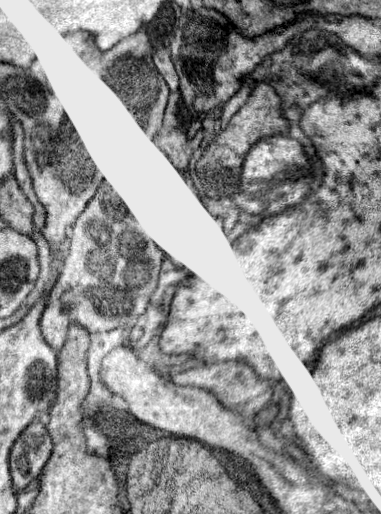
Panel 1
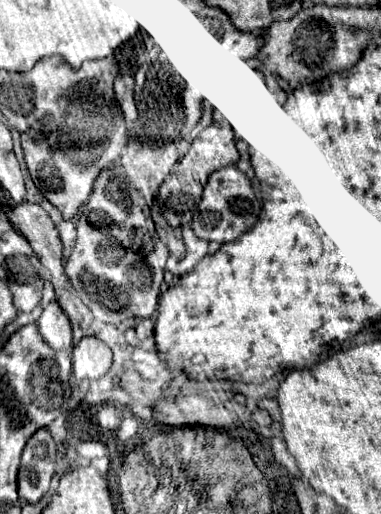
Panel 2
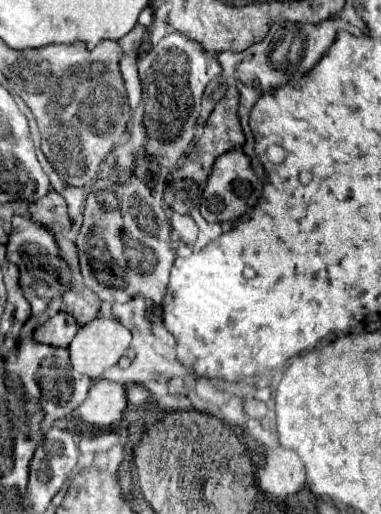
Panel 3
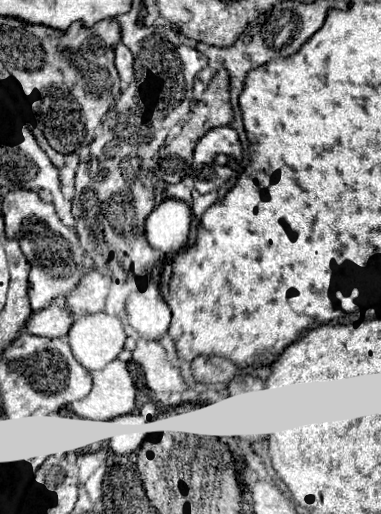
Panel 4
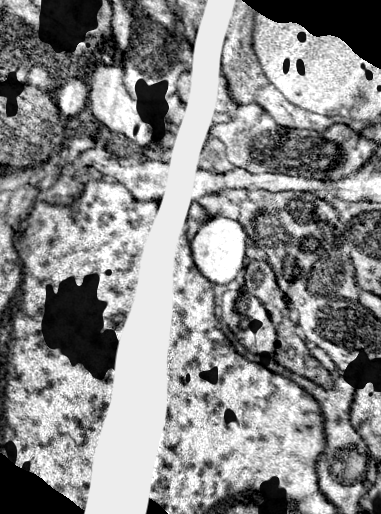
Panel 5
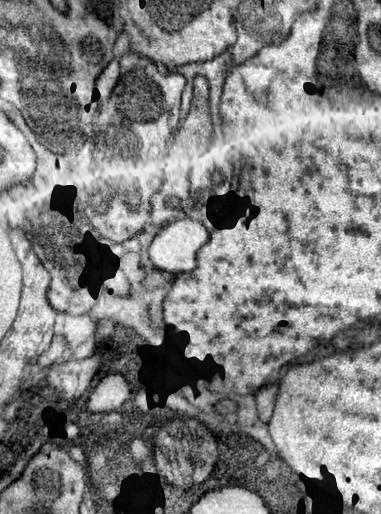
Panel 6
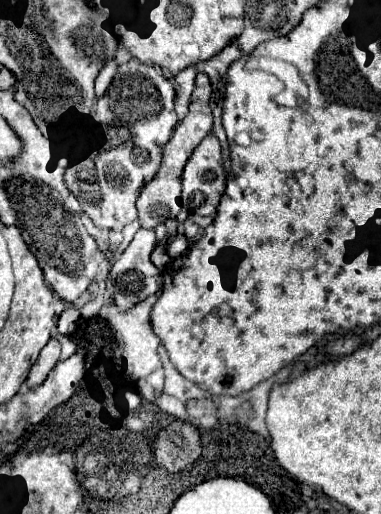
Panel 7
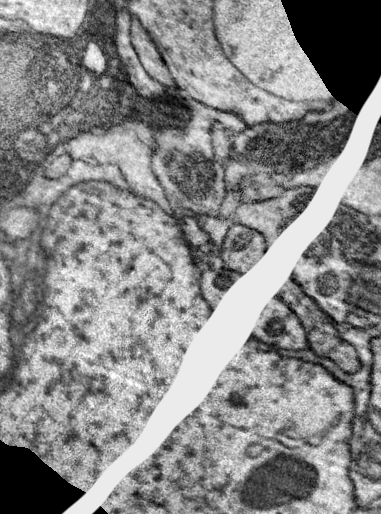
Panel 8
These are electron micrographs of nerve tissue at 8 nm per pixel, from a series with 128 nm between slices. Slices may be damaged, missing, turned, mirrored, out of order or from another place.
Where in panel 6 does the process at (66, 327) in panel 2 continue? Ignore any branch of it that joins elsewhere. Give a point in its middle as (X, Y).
(56, 351)

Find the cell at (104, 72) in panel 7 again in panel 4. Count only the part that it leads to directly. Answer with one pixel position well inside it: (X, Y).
(123, 59)

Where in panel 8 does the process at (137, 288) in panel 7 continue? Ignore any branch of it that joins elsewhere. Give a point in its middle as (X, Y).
(185, 166)

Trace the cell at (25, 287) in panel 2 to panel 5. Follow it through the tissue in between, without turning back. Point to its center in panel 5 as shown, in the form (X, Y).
(258, 145)

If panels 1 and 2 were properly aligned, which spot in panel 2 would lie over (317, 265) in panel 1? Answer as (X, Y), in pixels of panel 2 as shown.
(274, 302)

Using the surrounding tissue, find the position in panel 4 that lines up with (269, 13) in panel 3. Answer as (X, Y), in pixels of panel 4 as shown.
(268, 3)

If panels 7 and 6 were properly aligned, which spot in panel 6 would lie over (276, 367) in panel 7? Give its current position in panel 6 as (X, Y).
(282, 366)

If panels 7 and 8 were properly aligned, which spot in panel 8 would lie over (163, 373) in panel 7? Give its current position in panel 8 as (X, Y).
(94, 166)

